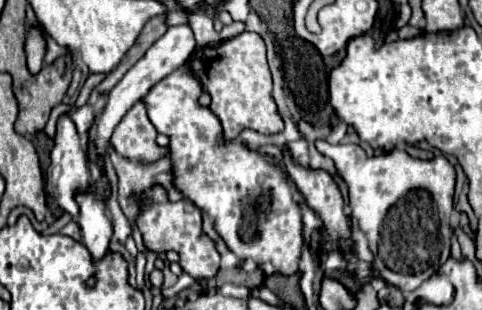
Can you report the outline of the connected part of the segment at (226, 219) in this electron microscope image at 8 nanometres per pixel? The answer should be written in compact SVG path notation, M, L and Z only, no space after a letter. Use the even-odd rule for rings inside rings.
M186 64L154 84L154 88L150 88L150 92L142 98L154 128L170 138L168 158L172 160L172 184L214 220L214 230L226 242L228 250L240 258L240 262L252 258L258 266L270 262L282 276L296 274L306 240L302 234L300 206L292 198L292 178L286 174L280 160L260 154L244 142L224 140L220 120L210 108L198 104L200 90L200 80ZM248 194L270 196L268 212L262 228L258 228L258 240L254 240L254 244L242 244L242 240L238 240L242 198Z

